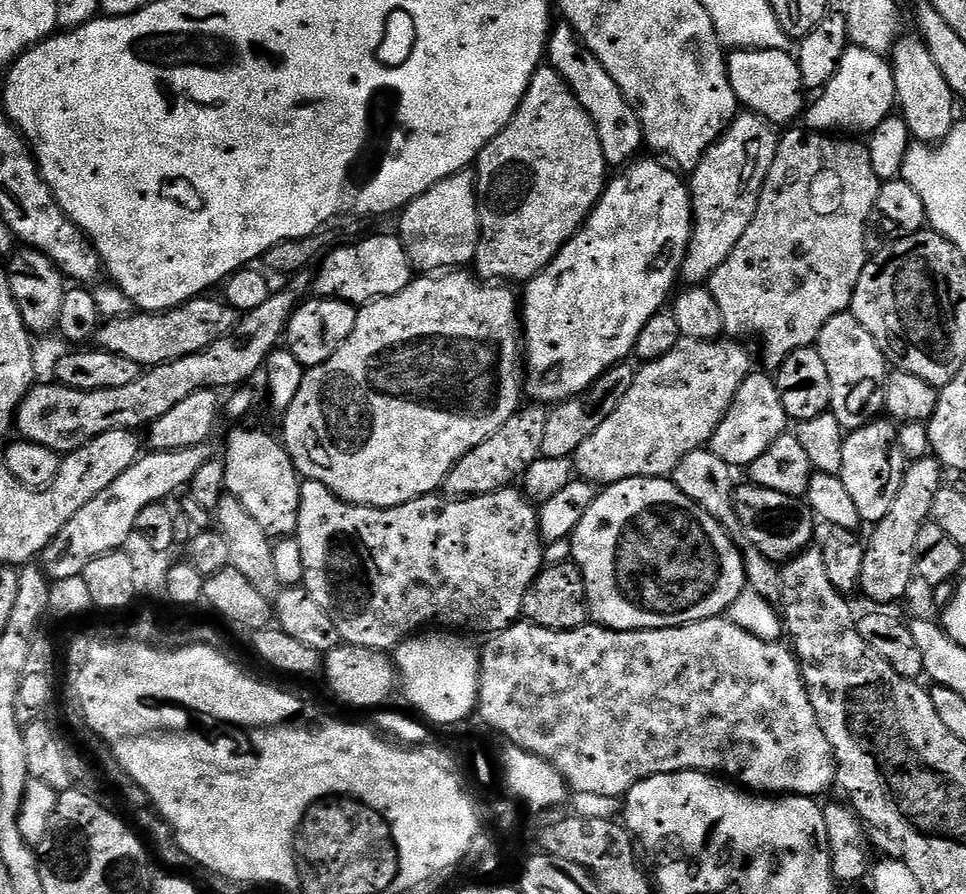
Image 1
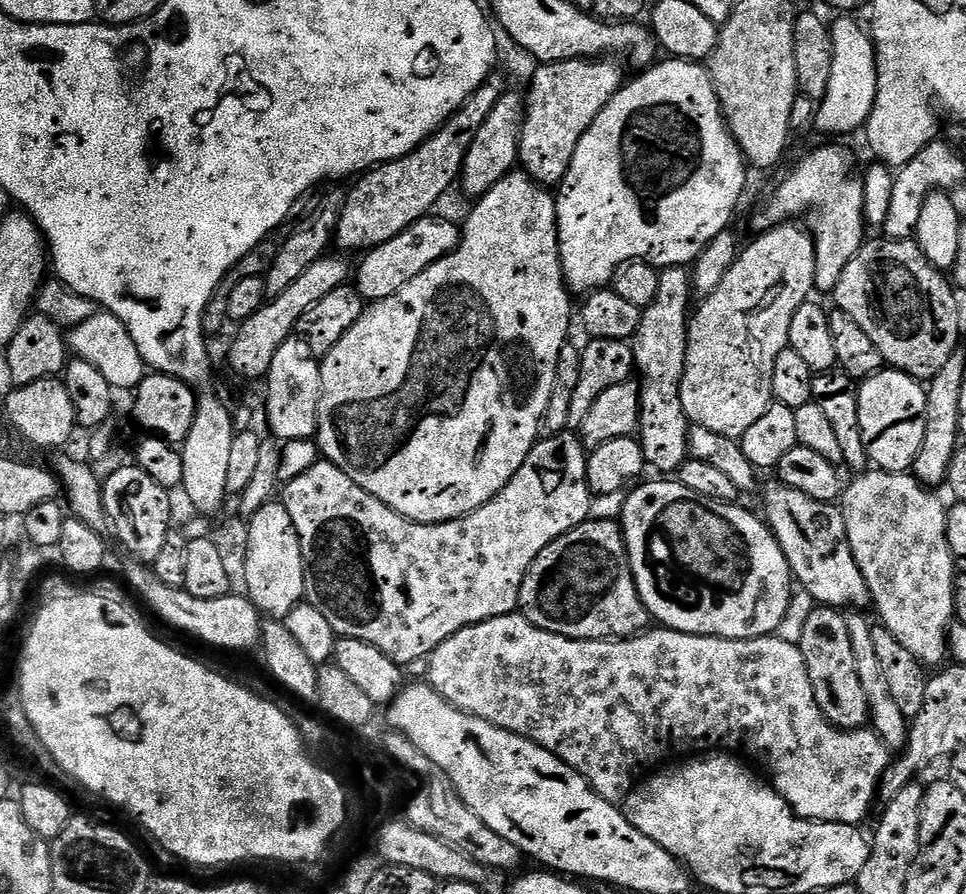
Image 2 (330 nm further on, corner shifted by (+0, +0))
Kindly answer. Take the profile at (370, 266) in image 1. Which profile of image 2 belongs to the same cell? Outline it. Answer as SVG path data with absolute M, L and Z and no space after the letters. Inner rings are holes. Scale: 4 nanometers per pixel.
M429 214L421 218L414 226L410 226L398 238L390 238L390 242L382 242L382 246L369 248L363 253L360 269L355 269L354 286L364 295L365 301L375 302L382 298L390 298L390 294L398 294L406 282L418 278L422 270L434 266L442 258L451 254L460 245L462 228L459 223L447 220L444 216Z

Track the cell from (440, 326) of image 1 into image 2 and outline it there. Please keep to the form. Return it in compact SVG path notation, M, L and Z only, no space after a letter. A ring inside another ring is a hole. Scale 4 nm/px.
M523 170L507 172L486 195L479 197L479 199L473 203L476 205L473 206L472 213L468 216L468 221L463 221L462 224L460 245L446 258L434 262L434 266L422 270L422 274L418 274L418 278L406 282L406 286L402 286L402 290L398 290L398 294L390 294L390 298L382 298L381 300L369 303L367 307L365 307L364 313L358 318L358 322L354 322L354 326L350 326L350 330L346 330L342 342L338 342L338 346L334 346L334 350L330 350L330 354L326 354L320 360L322 390L320 391L318 426L316 427L314 440L315 443L320 443L320 448L324 451L323 459L327 461L327 463L338 466L349 478L354 482L358 482L358 486L362 486L362 490L366 490L374 498L378 498L378 502L390 506L400 516L406 517L407 520L413 520L419 524L441 524L442 522L457 520L466 514L470 514L474 510L478 510L483 504L490 502L490 498L497 496L498 493L508 485L510 478L514 478L514 474L518 474L522 462L526 462L530 450L536 445L536 441L541 439L542 425L545 423L546 417L552 407L552 395L556 389L558 354L562 354L562 346L569 343L570 336L568 336L568 327L571 326L572 320L574 324L574 308L572 312L571 300L573 297L570 295L568 285L564 283L564 271L562 270L562 262L560 261L560 239L558 238L558 222L556 221L556 196L548 192L551 191L549 191L545 185L536 183L536 181Z

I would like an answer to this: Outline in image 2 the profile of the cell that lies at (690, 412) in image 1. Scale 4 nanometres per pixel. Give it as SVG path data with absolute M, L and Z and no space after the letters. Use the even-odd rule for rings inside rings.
M788 222L783 226L772 228L768 232L759 233L755 237L757 240L745 252L743 249L734 263L728 267L728 272L722 278L720 285L710 295L699 301L699 304L701 303L700 309L698 309L698 304L695 311L691 313L688 322L688 353L684 363L683 390L684 409L693 425L706 430L714 430L714 434L726 434L733 438L739 438L746 434L746 430L750 430L750 426L754 426L754 422L758 422L758 418L762 418L762 414L766 414L766 410L770 410L770 406L774 402L772 395L774 390L774 362L778 362L778 354L782 354L782 350L788 347L790 324L794 322L794 314L798 314L798 310L803 304L809 303L811 296L808 295L813 295L816 286L816 242L812 239L811 231L807 227L795 228L796 226L795 223Z

